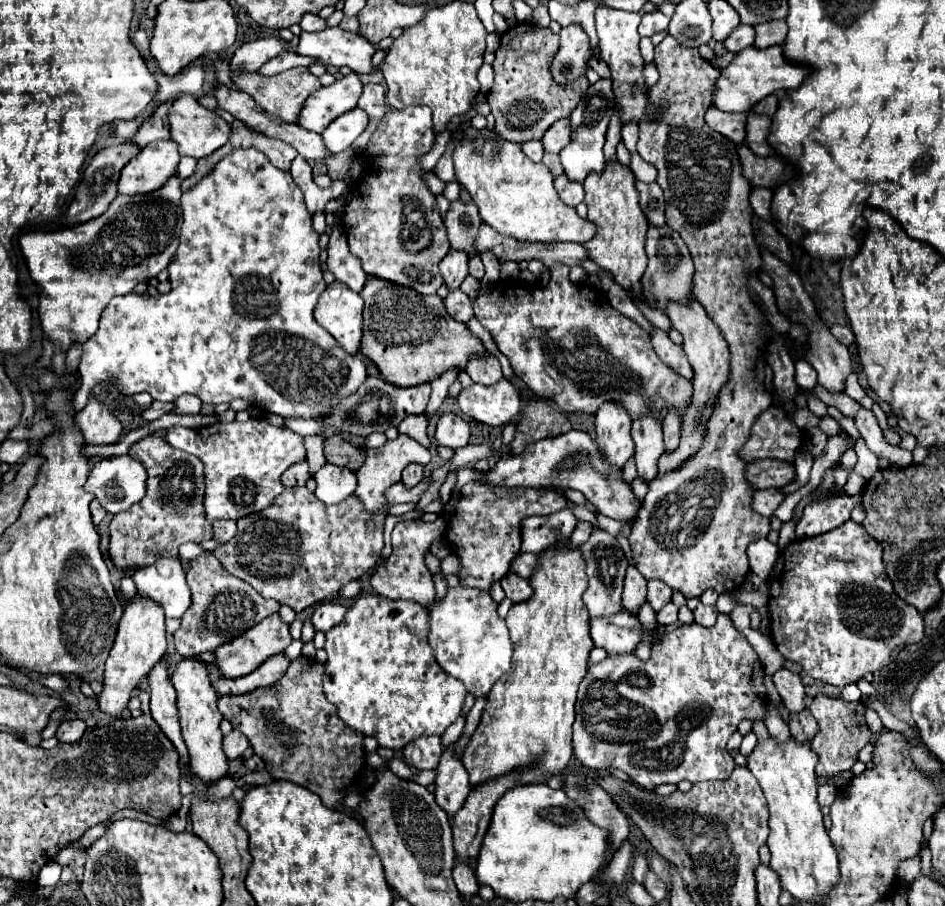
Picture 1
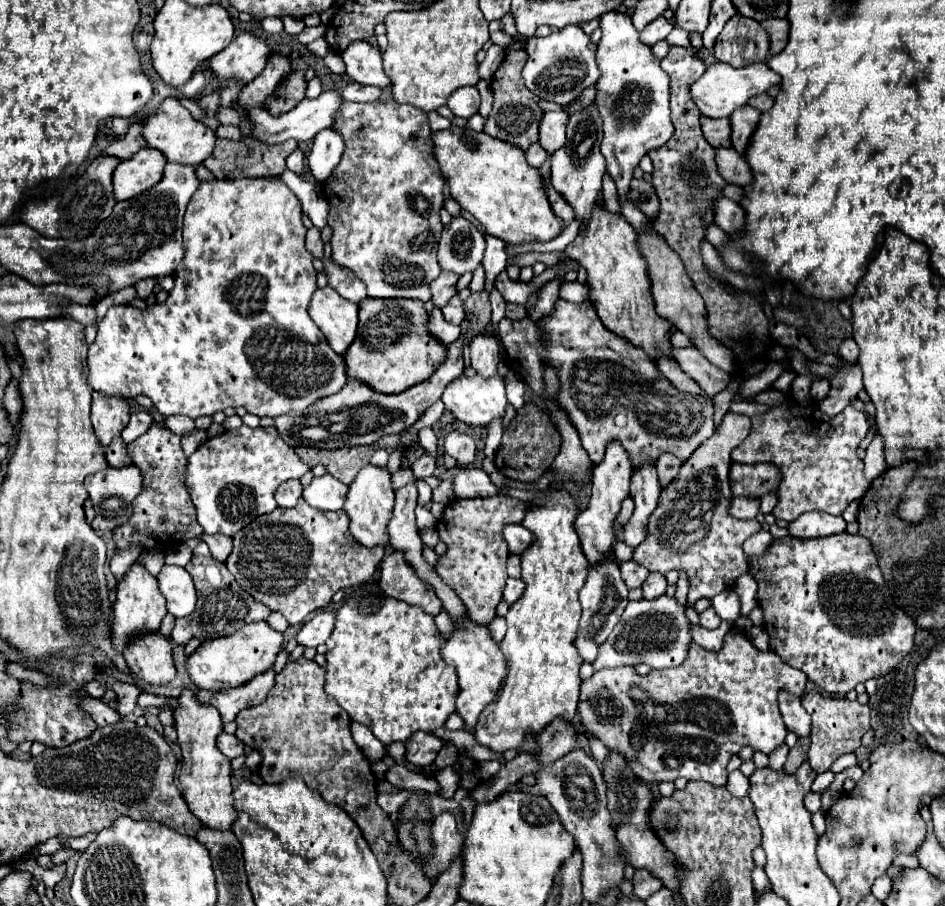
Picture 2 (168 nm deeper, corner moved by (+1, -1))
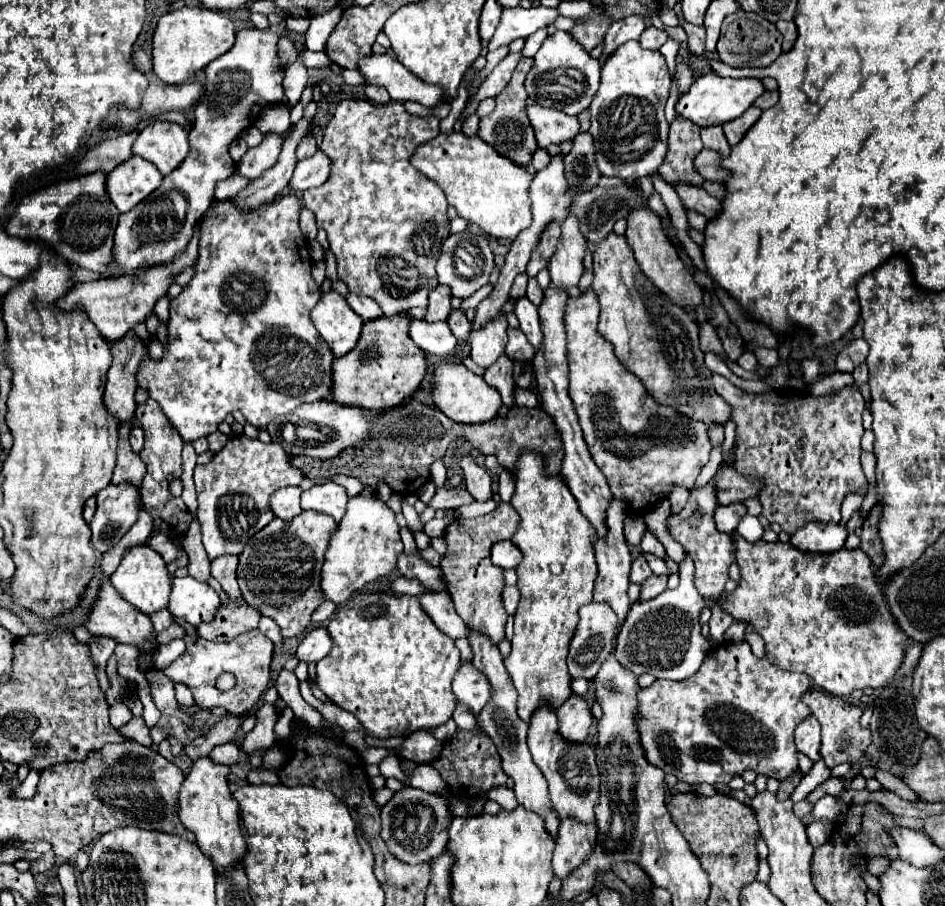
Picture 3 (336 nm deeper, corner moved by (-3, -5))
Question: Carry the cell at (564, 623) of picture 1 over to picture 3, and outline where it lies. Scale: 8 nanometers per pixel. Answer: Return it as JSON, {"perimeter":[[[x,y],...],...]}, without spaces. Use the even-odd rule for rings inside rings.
{"perimeter":[[[540,452],[520,454],[510,504],[520,514],[520,526],[510,540],[514,540],[524,558],[516,568],[516,586],[522,598],[514,614],[512,652],[504,664],[518,690],[518,716],[530,722],[538,706],[550,704],[558,708],[572,696],[566,656],[578,624],[578,610],[592,600],[596,580],[596,530],[580,512],[562,474],[548,476],[544,472]]]}

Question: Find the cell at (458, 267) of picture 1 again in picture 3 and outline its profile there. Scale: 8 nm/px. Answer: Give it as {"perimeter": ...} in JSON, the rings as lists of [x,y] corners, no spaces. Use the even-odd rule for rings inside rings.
{"perimeter":[[[436,286],[428,296],[428,308],[426,308],[426,322],[440,322],[446,320],[450,314],[450,290],[446,286]]]}

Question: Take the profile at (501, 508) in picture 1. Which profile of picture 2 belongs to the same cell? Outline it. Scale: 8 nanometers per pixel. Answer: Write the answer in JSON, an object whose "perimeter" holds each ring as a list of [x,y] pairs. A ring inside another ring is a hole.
{"perimeter":[[[502,494],[490,498],[458,498],[444,508],[442,518],[436,524],[440,538],[448,546],[446,554],[436,564],[436,572],[460,596],[468,608],[468,616],[478,624],[490,624],[496,616],[496,606],[502,600],[508,578],[506,560],[510,552],[508,544],[504,544],[502,530],[506,524],[522,522],[528,510],[532,510],[530,502]]]}

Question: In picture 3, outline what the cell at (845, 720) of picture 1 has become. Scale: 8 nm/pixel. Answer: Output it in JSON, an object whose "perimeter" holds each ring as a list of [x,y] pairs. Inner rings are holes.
{"perimeter":[[[822,690],[804,692],[802,702],[812,708],[812,714],[822,726],[820,754],[822,754],[822,760],[828,764],[828,768],[834,768],[844,762],[858,762],[864,756],[864,750],[870,746],[872,736],[870,736],[870,730],[860,726],[860,716],[864,712],[860,706],[854,706],[838,696],[830,696],[828,692],[822,692]]]}

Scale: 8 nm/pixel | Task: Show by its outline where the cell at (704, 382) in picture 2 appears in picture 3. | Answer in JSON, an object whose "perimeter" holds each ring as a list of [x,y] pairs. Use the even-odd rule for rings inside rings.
{"perimeter":[[[714,374],[716,392],[732,406],[732,420],[736,424],[736,462],[734,468],[742,476],[760,478],[762,490],[758,498],[762,502],[762,514],[770,524],[780,524],[786,534],[794,534],[804,522],[840,522],[840,506],[848,494],[866,494],[868,480],[860,466],[860,438],[864,398],[858,386],[850,384],[826,396],[790,396],[788,390],[768,390],[762,394],[750,394],[734,386],[726,378]]]}

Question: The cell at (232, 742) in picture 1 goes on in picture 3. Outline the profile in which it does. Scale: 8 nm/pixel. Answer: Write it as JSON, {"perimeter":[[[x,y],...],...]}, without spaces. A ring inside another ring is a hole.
{"perimeter":[[[234,742],[228,744],[218,744],[212,752],[210,752],[210,760],[216,764],[226,764],[232,766],[238,760],[238,746]]]}

